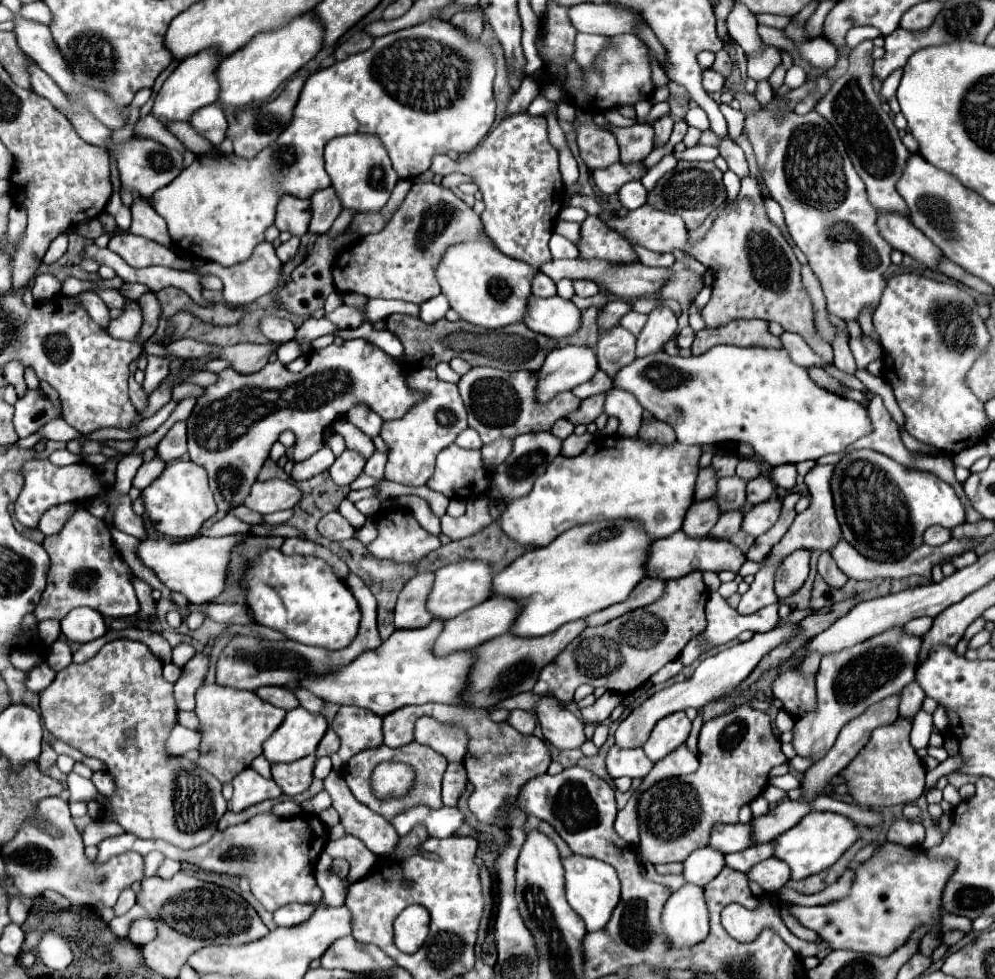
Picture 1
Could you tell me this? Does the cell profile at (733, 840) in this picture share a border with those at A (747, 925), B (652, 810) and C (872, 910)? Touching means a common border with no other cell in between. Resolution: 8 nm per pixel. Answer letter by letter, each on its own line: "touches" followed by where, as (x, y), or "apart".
A: apart
B: touches (716, 823)
C: apart

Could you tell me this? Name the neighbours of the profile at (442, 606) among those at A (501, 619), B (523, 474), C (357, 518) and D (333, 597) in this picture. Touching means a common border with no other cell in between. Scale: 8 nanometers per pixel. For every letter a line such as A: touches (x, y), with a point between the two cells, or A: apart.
A: touches (467, 610)
B: apart
C: apart
D: apart

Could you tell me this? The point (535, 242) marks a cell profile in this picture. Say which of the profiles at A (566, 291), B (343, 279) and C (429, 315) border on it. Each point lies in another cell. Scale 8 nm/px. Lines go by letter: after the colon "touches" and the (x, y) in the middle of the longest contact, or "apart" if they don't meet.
A: apart
B: touches (483, 228)
C: apart

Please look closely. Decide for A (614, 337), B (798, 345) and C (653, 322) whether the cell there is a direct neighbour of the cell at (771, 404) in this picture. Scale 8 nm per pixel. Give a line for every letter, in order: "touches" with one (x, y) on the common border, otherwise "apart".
A: touches (622, 368)
B: touches (792, 359)
C: touches (650, 353)

